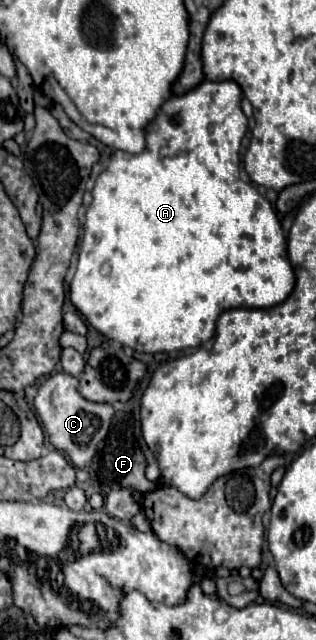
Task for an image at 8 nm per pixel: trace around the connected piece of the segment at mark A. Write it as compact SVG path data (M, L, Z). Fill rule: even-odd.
M204 81L196 89L184 95L172 95L162 105L156 121L146 133L146 151L138 155L116 151L112 155L108 169L100 173L100 177L96 179L96 185L92 189L94 199L90 209L86 211L84 239L82 239L76 273L70 285L70 299L76 305L76 309L88 319L88 323L108 339L132 347L138 353L170 353L186 347L198 347L214 335L216 319L220 317L222 311L236 309L236 307L246 307L246 309L274 307L276 303L284 303L284 299L292 293L292 287L296 285L296 277L292 265L288 263L288 245L280 221L276 217L276 211L268 199L258 193L254 185L240 181L238 175L242 137L246 135L248 129L248 119L242 113L240 99L242 99L242 91L234 81L220 81L220 83Z

